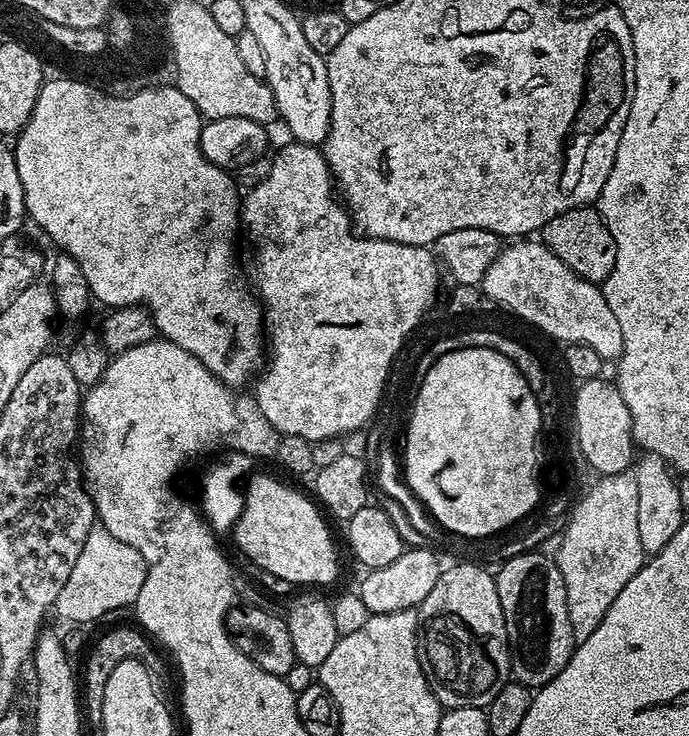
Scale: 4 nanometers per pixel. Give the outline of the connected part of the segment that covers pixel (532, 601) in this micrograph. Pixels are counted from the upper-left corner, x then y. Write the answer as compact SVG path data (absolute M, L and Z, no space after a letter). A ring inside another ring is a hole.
M533 550L531 552L523 552L517 556L509 556L503 561L500 572L495 573L496 585L498 586L498 602L502 602L502 614L506 618L506 634L508 635L508 650L512 654L512 670L511 679L517 684L525 684L529 690L539 690L544 685L549 684L551 680L561 672L566 666L566 662L570 662L574 641L572 639L572 627L570 626L570 610L566 606L566 582L562 582L562 574L558 570L555 559L551 555L543 556L543 551Z

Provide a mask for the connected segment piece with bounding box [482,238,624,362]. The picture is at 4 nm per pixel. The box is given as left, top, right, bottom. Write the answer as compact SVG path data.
M520 238L515 242L505 243L500 249L498 258L494 258L490 270L486 270L482 289L501 309L516 308L521 312L520 320L524 324L533 324L534 327L541 328L546 335L553 336L556 340L564 340L565 345L590 346L598 350L598 354L605 362L615 361L624 352L618 318L614 318L614 310L610 310L603 291L597 285L574 274L574 270L570 270L570 266L566 266L566 262L562 262L562 258L553 254L539 239Z

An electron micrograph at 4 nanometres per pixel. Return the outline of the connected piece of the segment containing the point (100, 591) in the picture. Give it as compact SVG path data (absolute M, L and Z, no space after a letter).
M102 526L93 527L92 532L86 538L86 546L82 546L82 554L78 554L78 562L74 562L74 570L70 570L70 578L66 582L66 586L62 590L62 594L58 594L55 615L60 615L62 619L72 626L88 626L91 620L100 620L103 616L108 616L111 612L116 612L119 608L135 605L138 594L142 590L142 582L146 582L146 574L148 568L144 565L142 554L138 550L134 550L134 546L130 546L126 542L122 542L118 538L114 538L114 534L110 534Z

